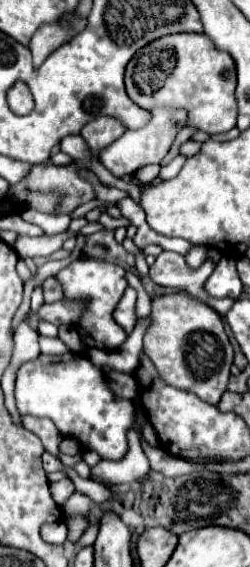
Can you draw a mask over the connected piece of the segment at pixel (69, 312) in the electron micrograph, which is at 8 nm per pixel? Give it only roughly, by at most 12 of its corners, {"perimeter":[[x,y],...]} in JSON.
{"perimeter":[[56,301],[28,311],[24,319],[32,329],[40,321],[72,325],[84,303]]}

